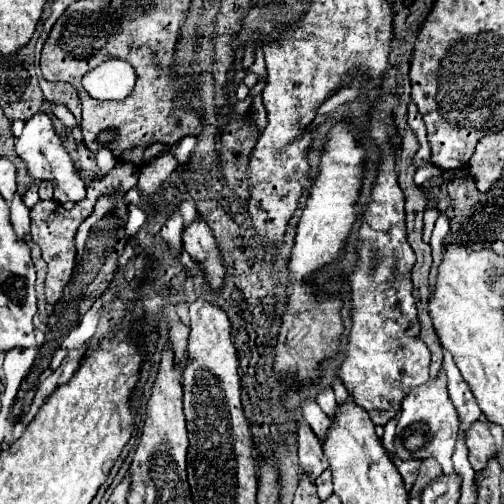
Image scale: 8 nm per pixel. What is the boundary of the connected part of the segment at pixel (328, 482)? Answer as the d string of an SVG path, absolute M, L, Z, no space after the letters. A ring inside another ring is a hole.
M326 470L320 476L320 480L316 480L316 488L318 488L320 500L326 500L326 496L332 496L332 474L330 474L330 470Z

